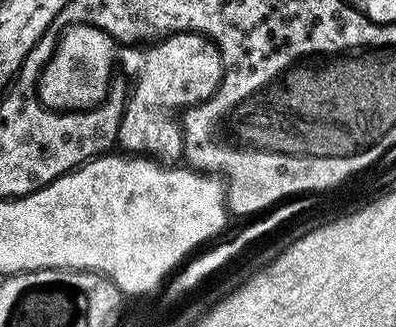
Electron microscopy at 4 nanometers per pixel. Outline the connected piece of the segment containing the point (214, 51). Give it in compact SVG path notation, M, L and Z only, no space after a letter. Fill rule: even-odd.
M193 32L169 34L147 46L150 47L143 54L130 58L138 73L138 83L130 94L121 122L117 123L114 138L125 153L151 156L163 165L177 165L184 156L183 132L179 119L170 113L199 106L212 97L222 79L222 54L216 43Z

